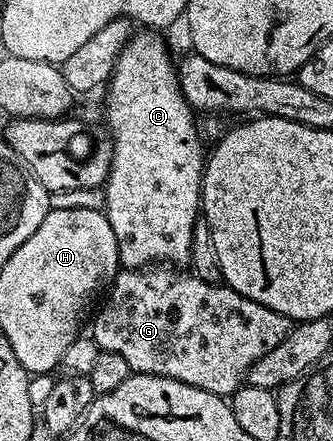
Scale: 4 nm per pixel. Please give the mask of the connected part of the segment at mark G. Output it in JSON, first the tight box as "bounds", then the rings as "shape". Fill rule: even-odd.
{"bounds":[90,267,290,398],"shape":[[[145,267],[117,272],[110,282],[112,290],[104,306],[95,310],[96,318],[95,313],[91,318],[90,336],[100,350],[122,355],[132,373],[178,379],[190,383],[190,387],[227,398],[240,388],[248,368],[286,339],[290,322],[286,315],[278,315],[278,311],[270,311],[270,307],[246,299],[246,295],[228,285],[203,281],[185,273],[176,267]]]}

